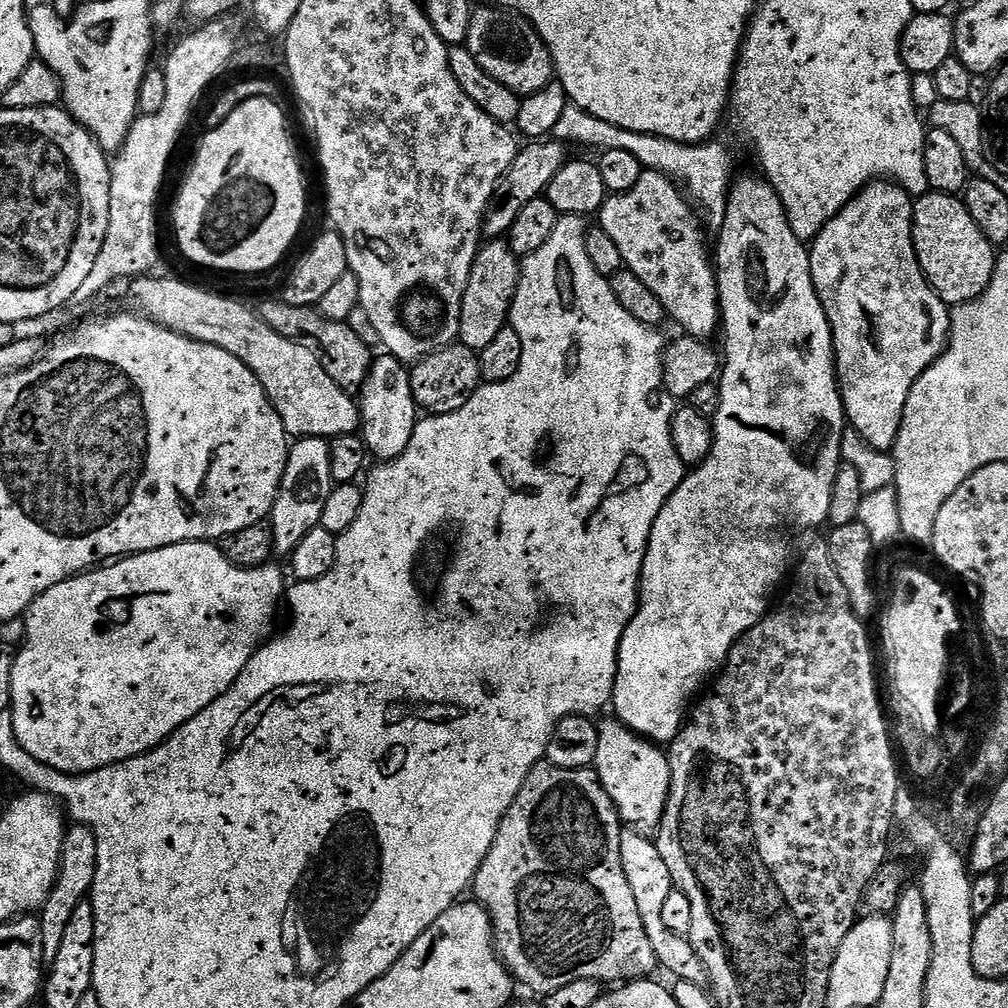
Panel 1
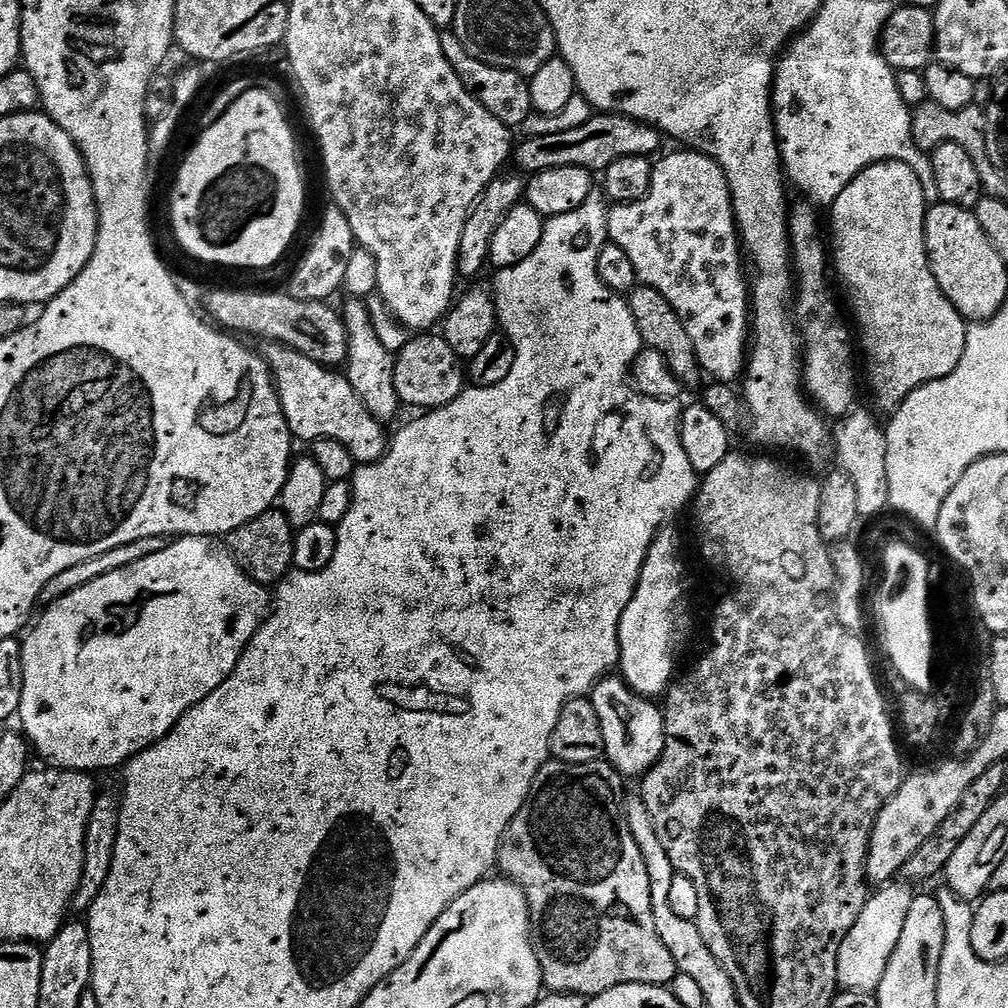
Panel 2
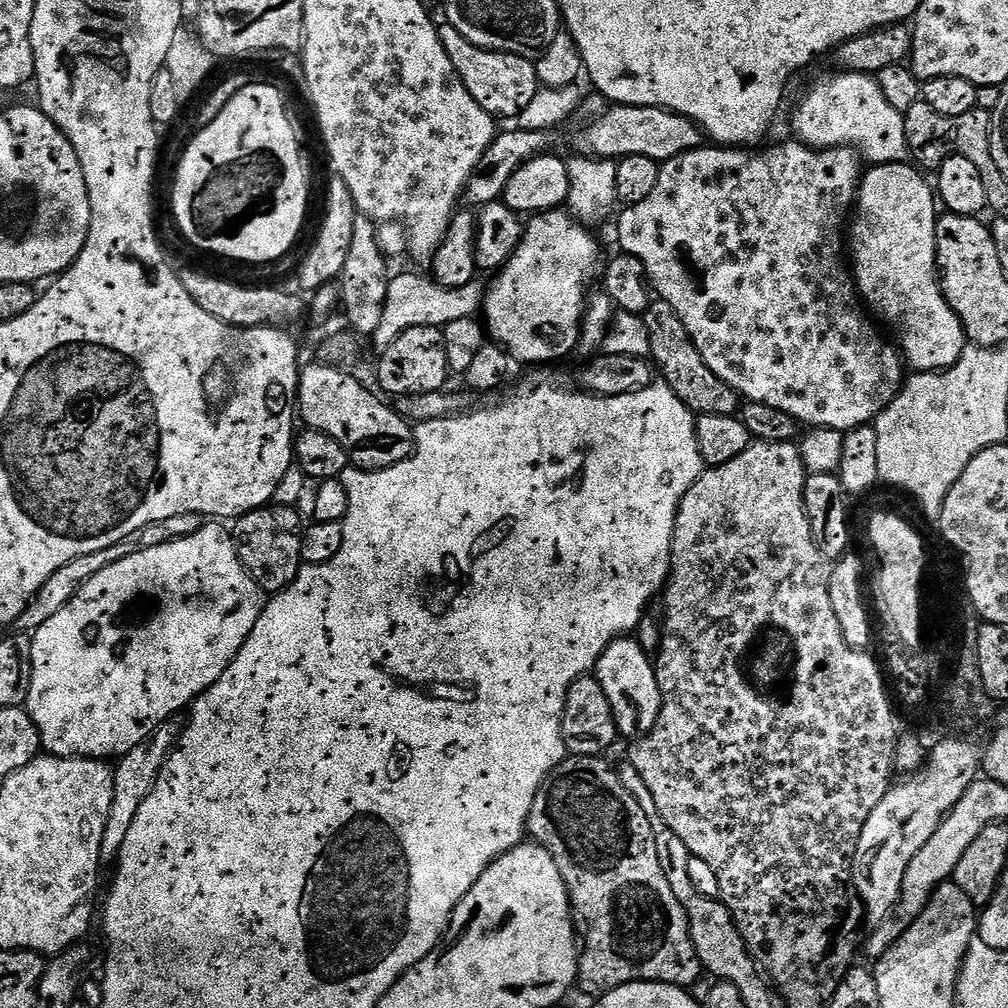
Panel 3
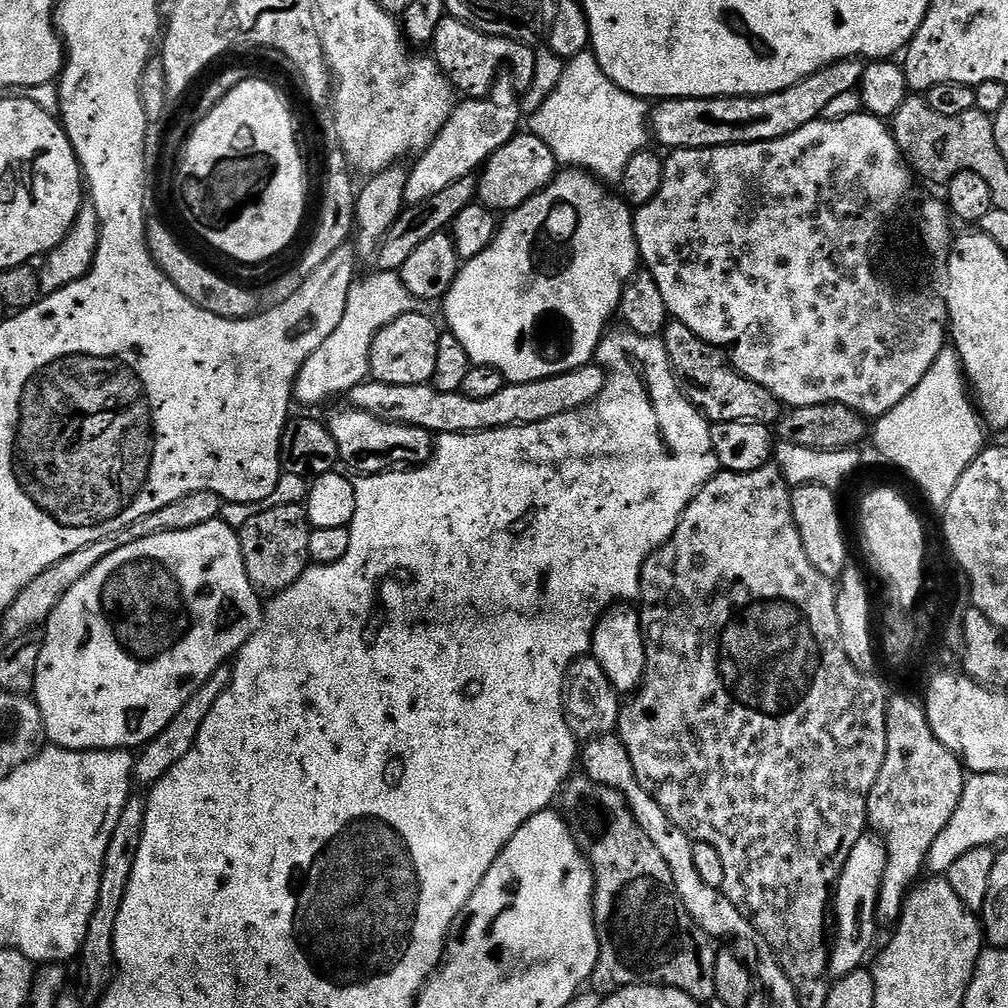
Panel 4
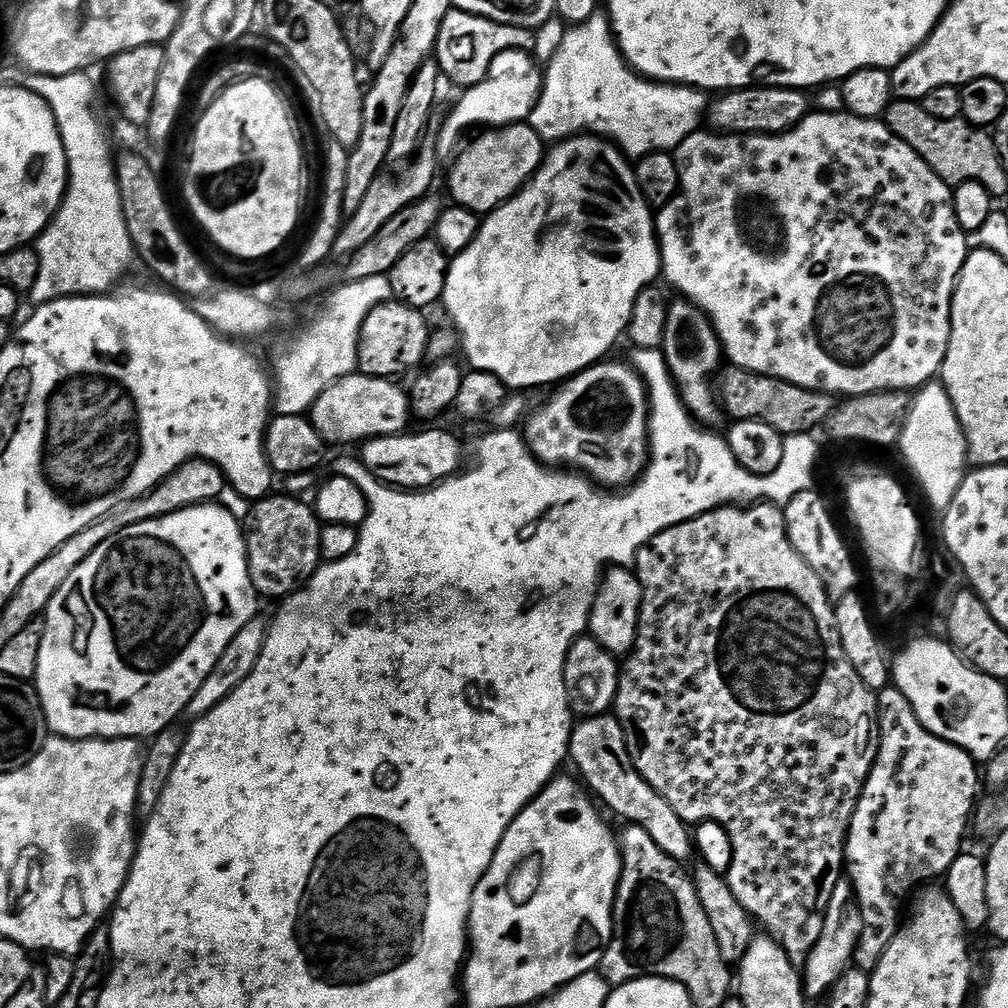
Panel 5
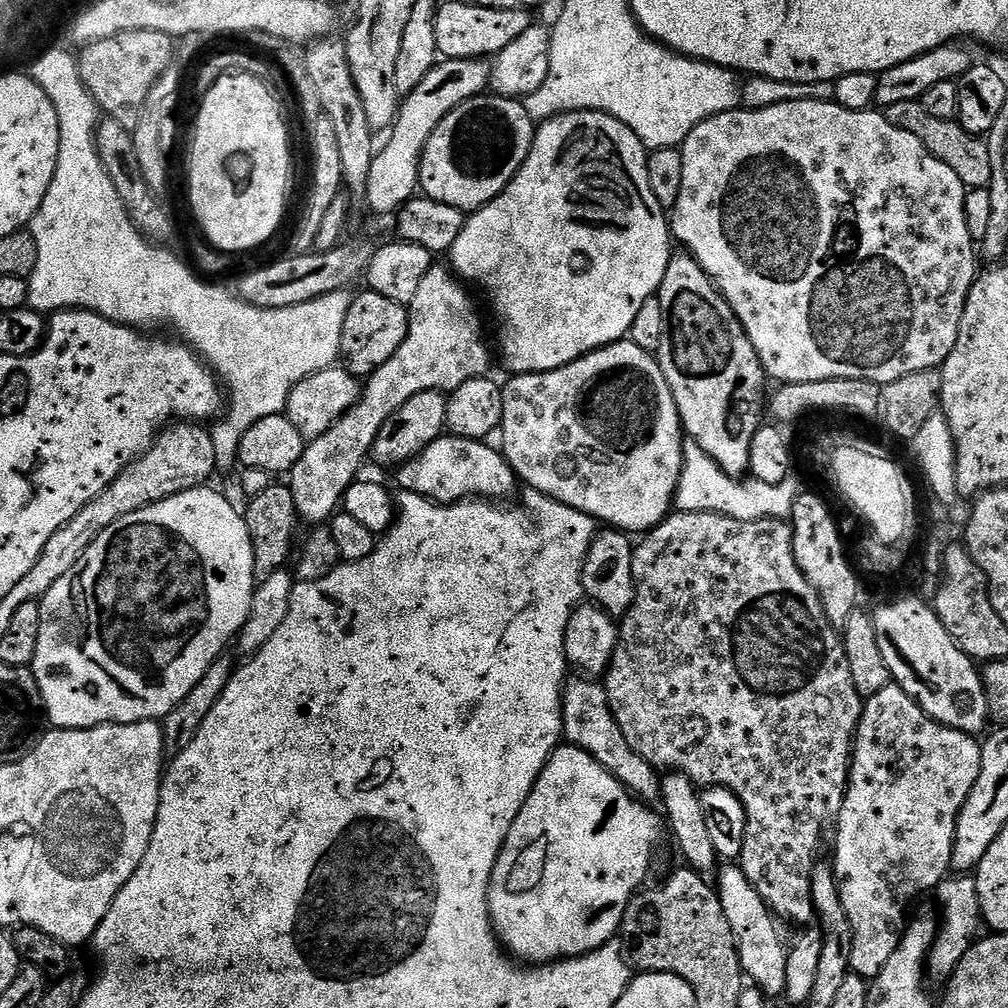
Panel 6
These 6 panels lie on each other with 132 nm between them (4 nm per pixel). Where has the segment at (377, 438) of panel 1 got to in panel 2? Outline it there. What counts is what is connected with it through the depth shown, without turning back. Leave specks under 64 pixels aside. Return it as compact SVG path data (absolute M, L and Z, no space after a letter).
M348 298L345 301L342 315L348 335L348 381L350 386L354 386L354 394L360 399L362 406L366 406L366 410L370 410L374 418L389 422L402 411L398 390L394 390L396 357L390 350L386 350L379 327L374 322L372 325L372 312L364 305L367 303L360 298Z

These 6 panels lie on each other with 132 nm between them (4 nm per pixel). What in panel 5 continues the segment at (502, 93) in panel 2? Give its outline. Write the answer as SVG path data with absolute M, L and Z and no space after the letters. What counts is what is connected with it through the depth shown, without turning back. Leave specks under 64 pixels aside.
M454 10L446 14L442 22L442 30L438 30L438 42L434 59L440 65L445 81L453 80L461 84L461 89L474 87L486 78L490 64L503 51L524 51L531 53L535 46L536 33L531 28L506 26L502 22L494 22L490 18L475 16L469 12Z

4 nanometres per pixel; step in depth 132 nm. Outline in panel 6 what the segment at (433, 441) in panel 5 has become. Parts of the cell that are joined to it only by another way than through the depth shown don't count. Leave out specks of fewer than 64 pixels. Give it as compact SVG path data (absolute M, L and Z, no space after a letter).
M445 434L433 444L426 446L410 462L395 469L396 484L401 493L413 492L423 500L441 506L459 504L465 498L479 498L485 502L500 502L518 485L518 477L504 459L502 451L491 448L491 443L479 440L464 440L460 436Z

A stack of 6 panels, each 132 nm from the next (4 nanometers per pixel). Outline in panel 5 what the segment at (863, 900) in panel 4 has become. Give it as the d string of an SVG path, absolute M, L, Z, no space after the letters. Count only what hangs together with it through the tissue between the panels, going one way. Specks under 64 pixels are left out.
M841 878L838 886L834 886L834 894L830 894L828 909L824 911L824 925L820 937L814 942L808 957L802 962L802 983L805 996L824 998L832 991L838 978L843 972L848 971L853 963L861 927L860 907L856 904L852 885L847 879Z

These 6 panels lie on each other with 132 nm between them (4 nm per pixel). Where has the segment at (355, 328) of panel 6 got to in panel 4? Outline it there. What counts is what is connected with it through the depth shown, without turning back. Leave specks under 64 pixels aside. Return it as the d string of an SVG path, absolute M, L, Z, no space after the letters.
M419 310L394 318L390 326L378 330L370 350L368 372L371 379L390 386L418 386L431 384L434 378L434 365L438 363L438 342L442 335L440 329L428 316Z

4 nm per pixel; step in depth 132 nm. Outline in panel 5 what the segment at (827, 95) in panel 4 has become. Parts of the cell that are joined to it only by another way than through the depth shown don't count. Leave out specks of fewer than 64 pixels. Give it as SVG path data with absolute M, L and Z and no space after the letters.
M763 86L737 88L717 95L707 105L706 124L709 129L717 133L738 136L749 134L770 136L777 132L786 132L809 116L808 96L807 91L799 88L766 88Z

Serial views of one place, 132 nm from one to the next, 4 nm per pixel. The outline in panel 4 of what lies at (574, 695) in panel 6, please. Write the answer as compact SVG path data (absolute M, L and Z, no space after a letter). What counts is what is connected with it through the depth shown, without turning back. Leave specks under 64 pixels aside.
M619 735L596 736L593 740L587 741L582 748L582 772L594 782L618 790L618 794L626 798L628 809L634 814L638 826L646 834L646 838L654 842L658 854L662 854L663 860L666 861L666 866L670 870L670 878L674 878L676 897L682 902L690 918L694 918L696 925L707 936L712 937L716 942L737 940L740 944L748 944L751 940L757 939L754 926L748 921L747 916L743 916L732 905L730 898L726 898L721 889L706 886L706 882L702 882L698 869L694 867L694 850L692 849L694 842L685 832L678 830L678 826L670 822L666 810L662 810L662 806L658 806L658 802L654 802L654 798L650 798L646 790L642 790L634 774L634 762L630 762L630 754L626 754L626 746L620 741Z

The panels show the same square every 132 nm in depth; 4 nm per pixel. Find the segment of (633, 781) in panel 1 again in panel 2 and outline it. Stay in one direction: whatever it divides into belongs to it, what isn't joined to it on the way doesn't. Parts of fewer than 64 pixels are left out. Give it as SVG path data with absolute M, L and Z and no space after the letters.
M609 674L596 683L595 688L590 693L590 699L594 710L598 710L598 722L602 722L604 756L608 763L620 773L621 777L643 777L644 773L659 762L664 749L664 713L661 705L645 696L639 696L631 686L616 674Z

